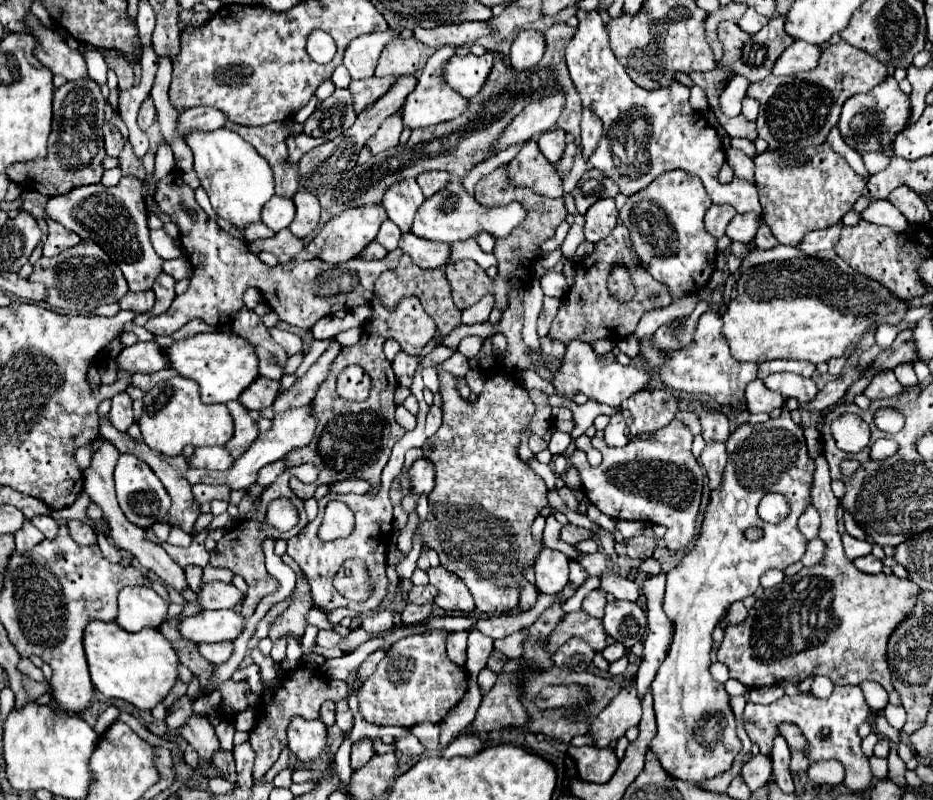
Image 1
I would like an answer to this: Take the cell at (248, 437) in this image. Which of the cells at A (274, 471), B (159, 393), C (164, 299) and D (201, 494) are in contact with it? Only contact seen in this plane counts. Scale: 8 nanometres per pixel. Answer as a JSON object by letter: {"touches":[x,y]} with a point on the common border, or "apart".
{"A":"apart","B":{"touches":[233,422]},"C":"apart","D":"apart"}

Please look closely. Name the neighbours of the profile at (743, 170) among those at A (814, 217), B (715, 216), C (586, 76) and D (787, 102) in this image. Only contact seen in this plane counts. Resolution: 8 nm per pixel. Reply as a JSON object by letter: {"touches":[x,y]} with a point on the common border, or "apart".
{"A":{"touches":[754,170]},"B":"apart","C":{"touches":[744,180]},"D":"apart"}

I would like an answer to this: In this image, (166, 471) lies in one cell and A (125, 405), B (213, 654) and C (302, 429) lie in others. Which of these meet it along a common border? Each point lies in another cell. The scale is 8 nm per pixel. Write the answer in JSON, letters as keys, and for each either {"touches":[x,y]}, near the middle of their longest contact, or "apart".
{"A":{"touches":[115,427]},"B":"apart","C":{"touches":[187,478]}}

